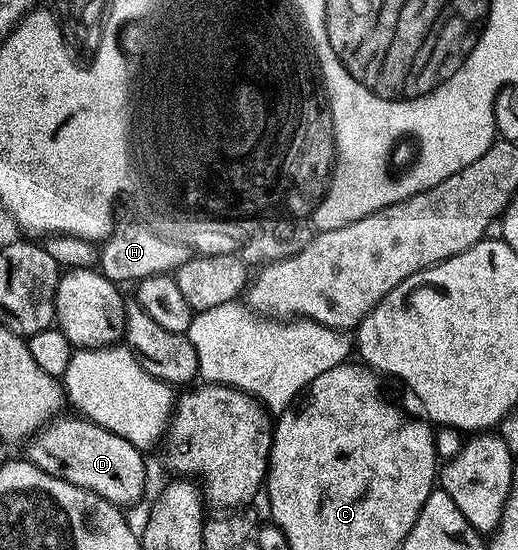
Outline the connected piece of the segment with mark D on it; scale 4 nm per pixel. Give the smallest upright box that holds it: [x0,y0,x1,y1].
[28,418,146,510]

